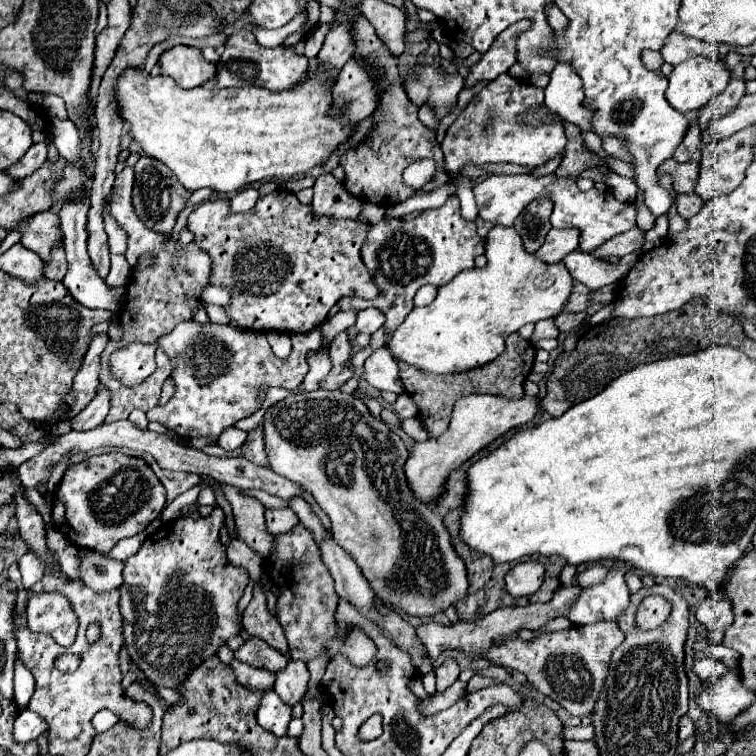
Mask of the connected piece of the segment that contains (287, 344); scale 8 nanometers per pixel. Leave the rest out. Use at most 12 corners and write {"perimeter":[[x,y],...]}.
{"perimeter":[[265,334],[277,358],[287,358],[291,340],[287,334]]}

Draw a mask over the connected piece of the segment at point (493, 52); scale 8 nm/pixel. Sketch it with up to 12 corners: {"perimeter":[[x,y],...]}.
{"perimeter":[[521,20],[499,34],[471,66],[465,86],[495,80],[517,62],[517,38],[531,28]]}

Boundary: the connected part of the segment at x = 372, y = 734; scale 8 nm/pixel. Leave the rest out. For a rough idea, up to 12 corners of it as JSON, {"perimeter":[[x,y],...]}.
{"perimeter":[[375,714],[361,724],[359,740],[379,738],[381,716]]}

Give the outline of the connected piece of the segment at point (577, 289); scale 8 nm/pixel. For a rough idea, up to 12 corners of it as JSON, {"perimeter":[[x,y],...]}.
{"perimeter":[[575,282],[567,312],[585,312],[591,306],[591,288]]}

